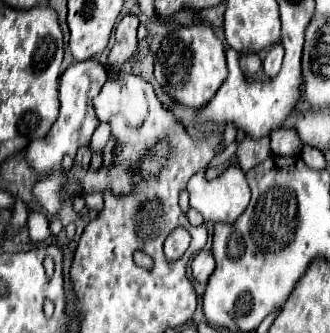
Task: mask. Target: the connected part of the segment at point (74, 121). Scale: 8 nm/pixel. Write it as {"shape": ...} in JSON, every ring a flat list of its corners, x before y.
{"shape":[[94,59,74,61,64,71,64,75,60,77,60,115,54,121,54,125,46,137,36,139,26,147,26,157,28,157,30,165,38,171,38,175,46,175,46,173,54,171,62,163,62,157,66,153,70,153,74,157,78,147,82,147,90,141,94,129,98,127,98,117,94,113,92,99,100,93,106,79,108,79,106,67]]}

